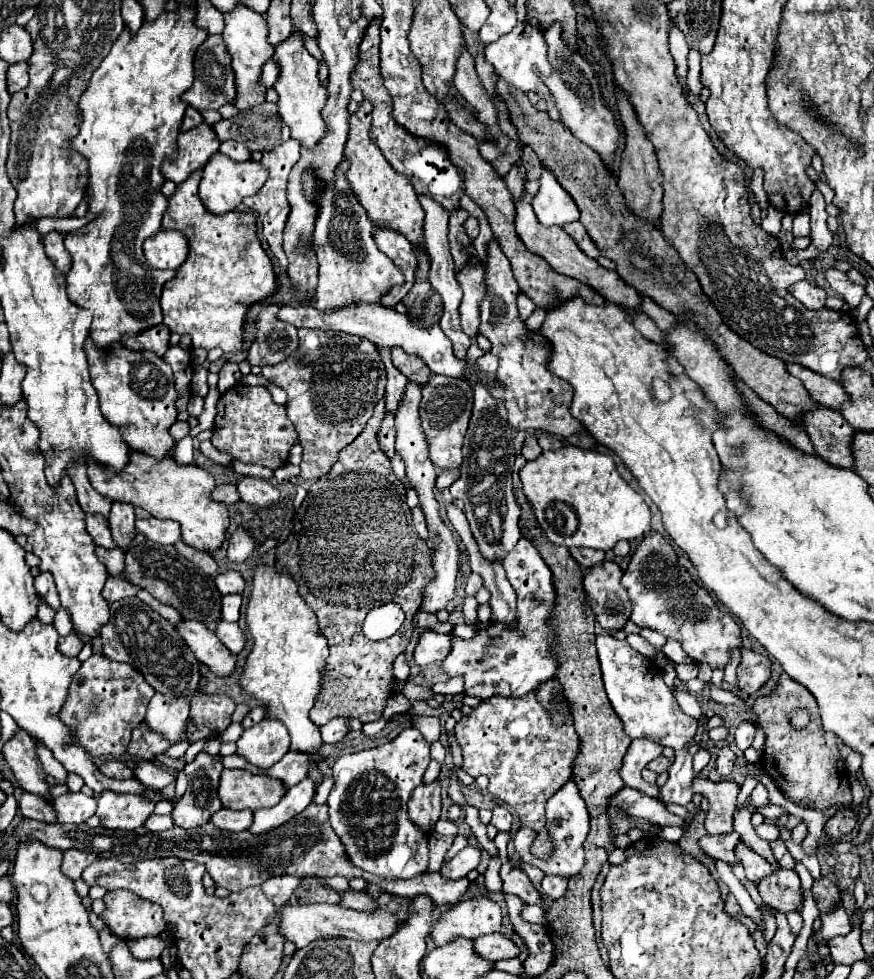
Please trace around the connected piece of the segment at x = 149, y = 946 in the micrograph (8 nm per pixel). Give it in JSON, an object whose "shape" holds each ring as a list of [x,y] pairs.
{"shape":[[[146,937],[146,939],[134,939],[128,943],[130,953],[136,959],[152,959],[152,957],[160,957],[160,953],[164,951],[166,943],[162,941],[162,937]]]}

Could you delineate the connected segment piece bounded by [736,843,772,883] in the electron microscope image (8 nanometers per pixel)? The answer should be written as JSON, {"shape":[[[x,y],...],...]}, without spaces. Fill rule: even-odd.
{"shape":[[[738,843],[736,855],[740,857],[740,861],[742,861],[744,869],[746,869],[746,877],[748,877],[750,881],[758,883],[762,877],[770,875],[770,871],[772,871],[770,863],[768,863],[764,857],[760,857],[758,853],[754,853],[750,847],[746,847],[744,843]]]}

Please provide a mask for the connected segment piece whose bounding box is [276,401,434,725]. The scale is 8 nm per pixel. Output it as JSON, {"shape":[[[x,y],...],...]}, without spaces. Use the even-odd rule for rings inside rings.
{"shape":[[[380,401],[358,439],[346,449],[342,449],[330,473],[320,477],[310,487],[306,499],[294,515],[294,527],[290,531],[290,537],[276,547],[276,567],[286,569],[298,583],[302,599],[314,609],[320,631],[330,641],[330,655],[326,659],[320,693],[316,697],[314,709],[310,711],[310,721],[316,725],[324,725],[334,717],[356,717],[362,723],[382,719],[386,701],[396,693],[392,663],[410,641],[410,635],[414,631],[412,617],[422,605],[422,589],[426,587],[426,581],[434,577],[434,569],[430,569],[430,547],[418,537],[412,525],[412,513],[404,501],[404,481],[394,475],[390,459],[386,457],[386,453],[382,453],[382,447],[378,445],[378,429],[384,415],[386,407],[384,401]],[[392,595],[402,595],[402,611],[406,615],[402,627],[388,641],[368,641],[362,635],[362,623],[366,613],[372,607],[390,603]]]}

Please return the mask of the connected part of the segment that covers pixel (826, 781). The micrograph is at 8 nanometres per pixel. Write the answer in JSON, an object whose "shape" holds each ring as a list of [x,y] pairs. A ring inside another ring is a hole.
{"shape":[[[782,673],[776,691],[772,695],[758,697],[752,705],[752,709],[758,715],[762,731],[766,733],[766,743],[764,743],[764,751],[762,751],[764,753],[762,769],[774,779],[774,783],[778,785],[778,789],[786,797],[792,797],[796,801],[802,801],[802,799],[814,801],[814,809],[824,811],[830,805],[842,803],[844,809],[838,811],[826,823],[824,829],[832,841],[850,833],[856,827],[858,817],[850,807],[852,793],[850,793],[850,779],[848,779],[846,763],[840,757],[840,751],[836,747],[838,737],[834,733],[828,733],[822,729],[822,721],[820,721],[820,713],[818,713],[818,705],[816,705],[814,695],[806,687],[802,687],[800,683],[790,679],[786,673]],[[794,709],[808,709],[810,711],[812,721],[806,729],[796,731],[790,727],[788,713]]]}

